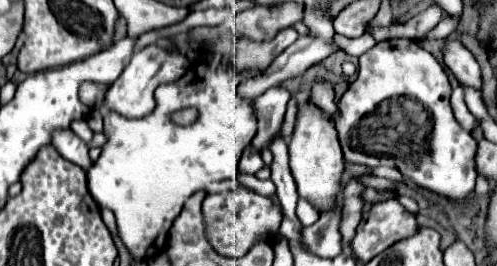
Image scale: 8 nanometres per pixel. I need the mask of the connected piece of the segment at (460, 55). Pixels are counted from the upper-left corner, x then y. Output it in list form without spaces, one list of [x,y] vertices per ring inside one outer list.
[[[445,40],[445,44],[441,46],[441,52],[443,52],[445,66],[453,72],[453,76],[461,84],[481,90],[479,64],[475,62],[473,54],[459,40]]]

